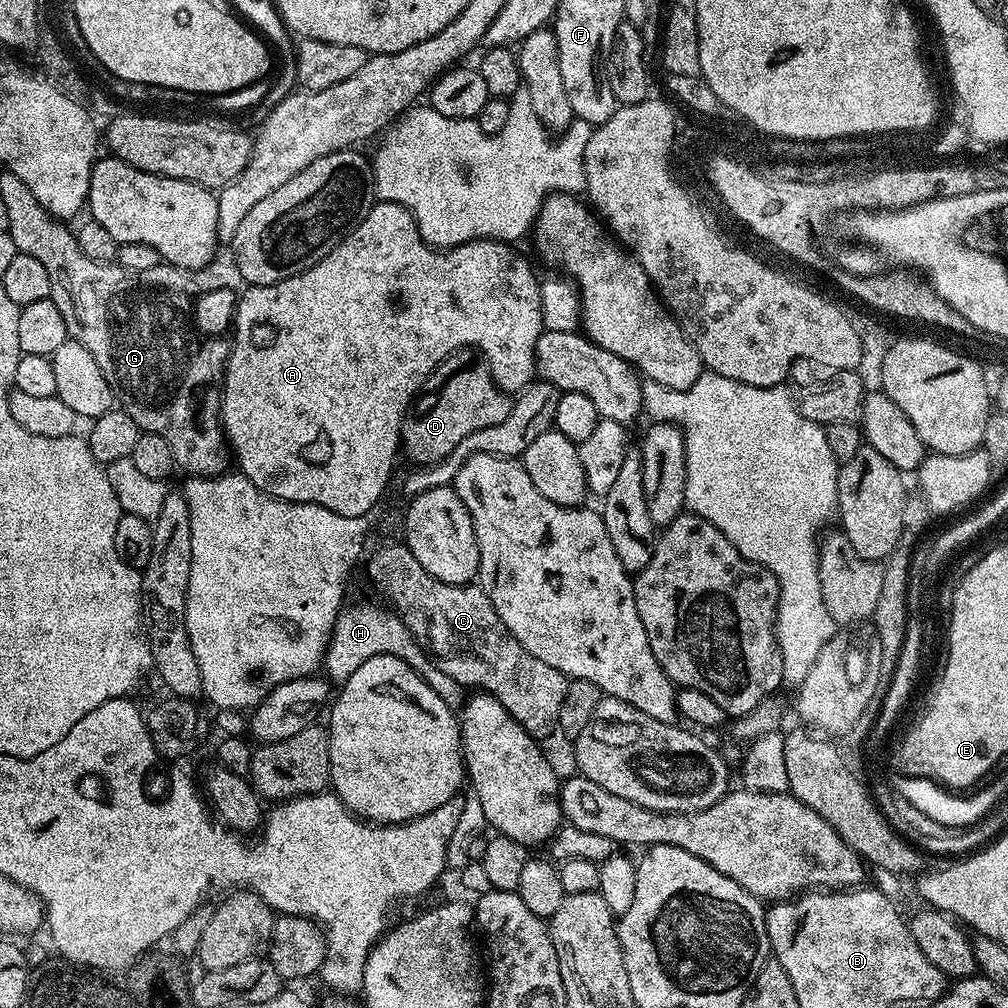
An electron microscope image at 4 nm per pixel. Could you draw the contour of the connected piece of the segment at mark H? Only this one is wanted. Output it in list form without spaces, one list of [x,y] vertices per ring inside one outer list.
[[[356,604],[353,608],[348,606],[341,611],[332,628],[332,637],[328,639],[328,649],[324,652],[322,668],[325,673],[328,671],[327,679],[333,685],[343,686],[350,674],[354,674],[354,670],[362,666],[362,662],[375,656],[393,656],[402,658],[402,662],[409,664],[449,706],[459,705],[462,700],[460,685],[454,682],[454,678],[442,674],[442,670],[432,665],[432,661],[418,647],[410,630],[406,630],[406,626],[400,621],[400,617],[387,607],[384,608],[379,608],[376,604]]]

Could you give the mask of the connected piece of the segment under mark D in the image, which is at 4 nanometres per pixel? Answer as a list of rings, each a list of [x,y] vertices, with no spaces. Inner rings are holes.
[[[472,350],[453,352],[428,375],[404,413],[404,424],[400,428],[403,455],[408,455],[416,466],[438,462],[446,458],[466,434],[503,422],[506,414],[510,414],[512,401],[513,397],[494,382],[487,360]]]

